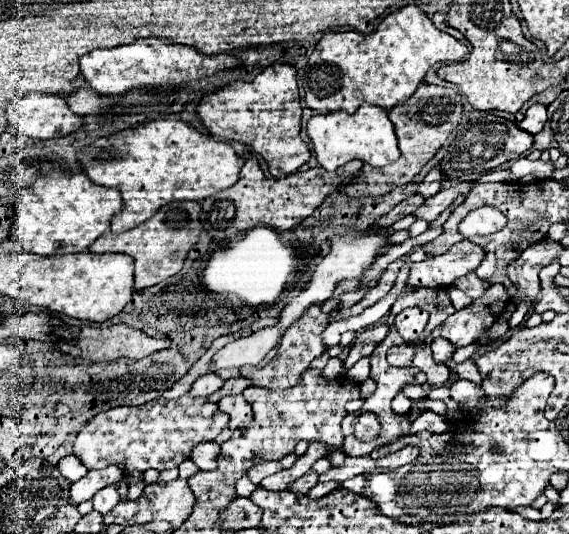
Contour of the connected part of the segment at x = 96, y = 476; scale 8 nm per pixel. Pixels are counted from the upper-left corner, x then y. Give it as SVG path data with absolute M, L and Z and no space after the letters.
M113 463L99 471L89 471L83 479L71 483L71 503L79 505L81 501L91 499L99 489L103 489L109 483L121 481L121 477L123 477L121 467L115 467Z

